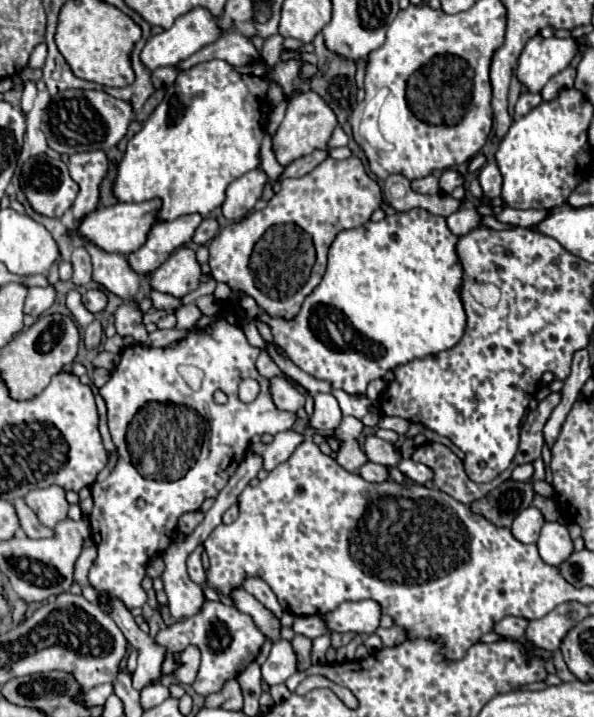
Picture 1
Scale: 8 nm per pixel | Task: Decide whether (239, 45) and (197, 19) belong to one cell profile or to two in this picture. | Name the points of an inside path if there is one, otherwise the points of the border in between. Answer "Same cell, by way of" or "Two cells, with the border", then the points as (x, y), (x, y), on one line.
Two cells, with the border (177, 65), (183, 60), (190, 58), (195, 52), (199, 52), (201, 48), (216, 42), (224, 34), (224, 31)

